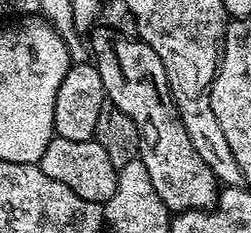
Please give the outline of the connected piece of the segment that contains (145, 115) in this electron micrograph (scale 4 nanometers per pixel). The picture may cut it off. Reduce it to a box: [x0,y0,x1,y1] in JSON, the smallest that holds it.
[89,26,219,214]

